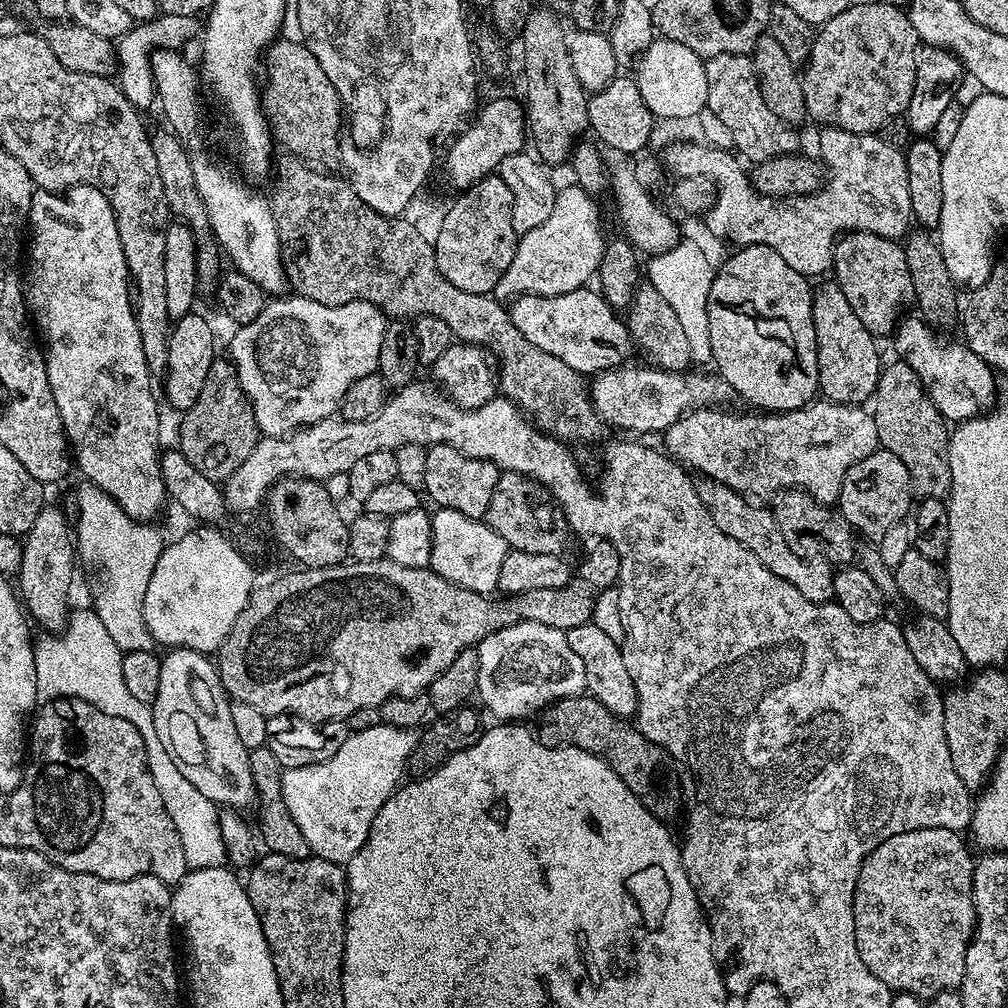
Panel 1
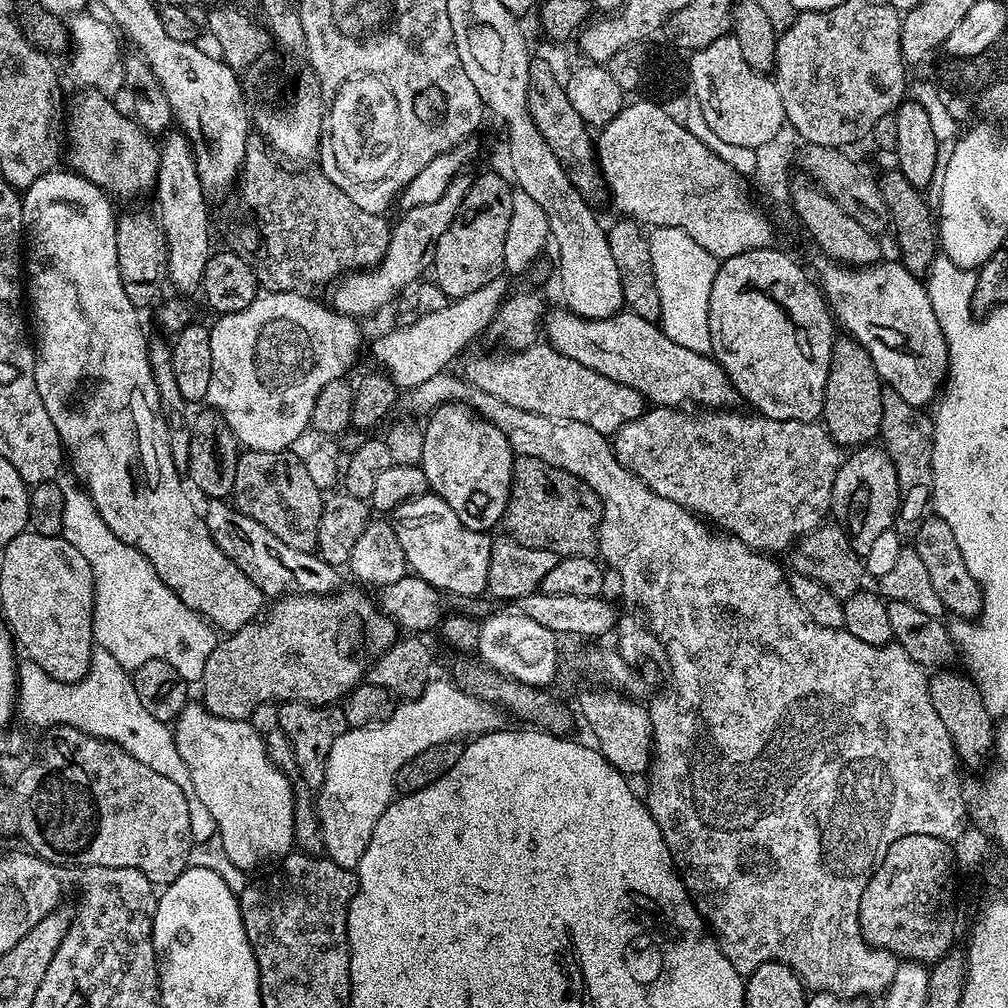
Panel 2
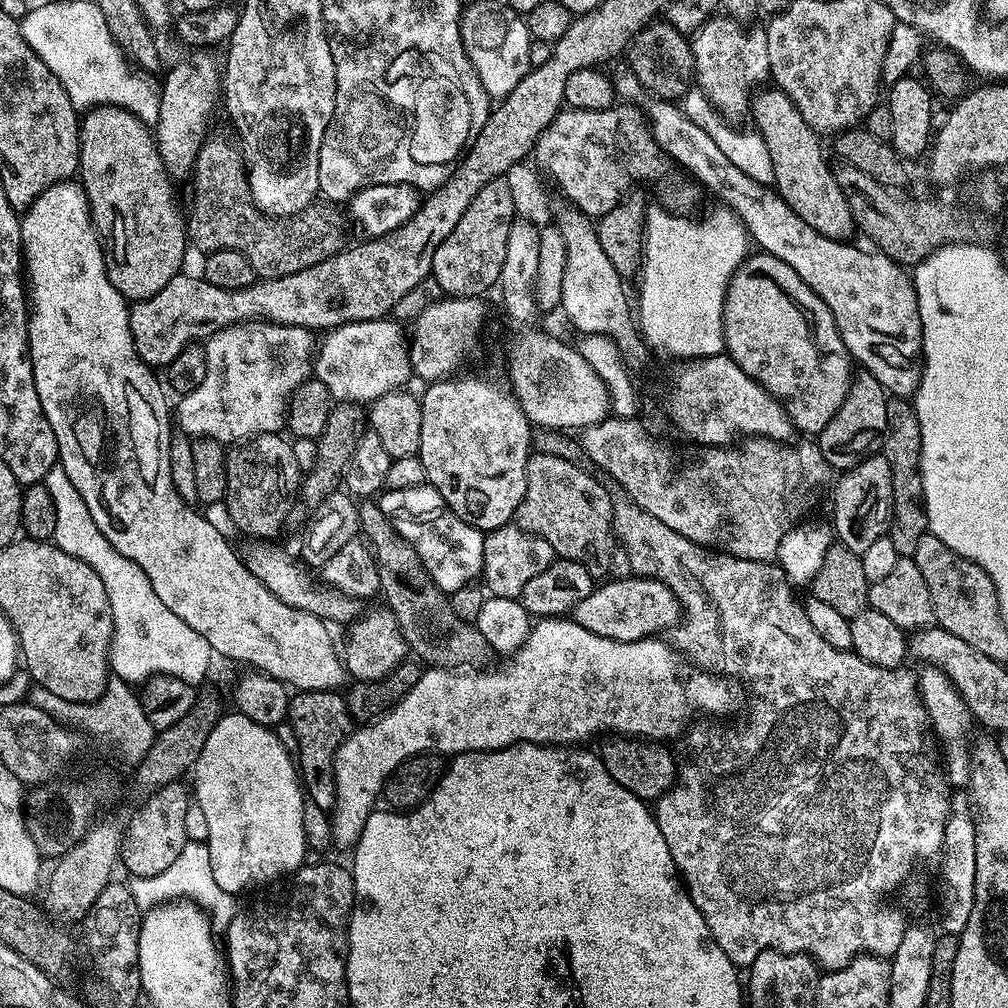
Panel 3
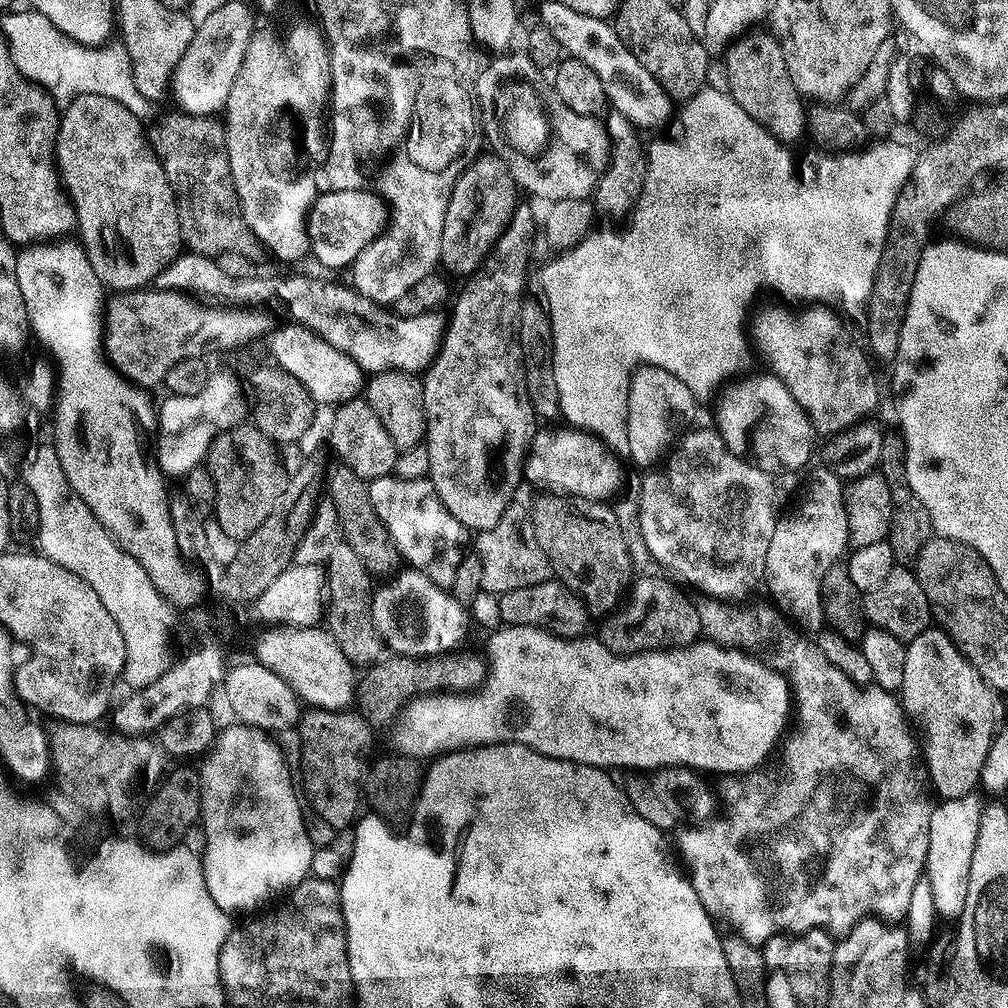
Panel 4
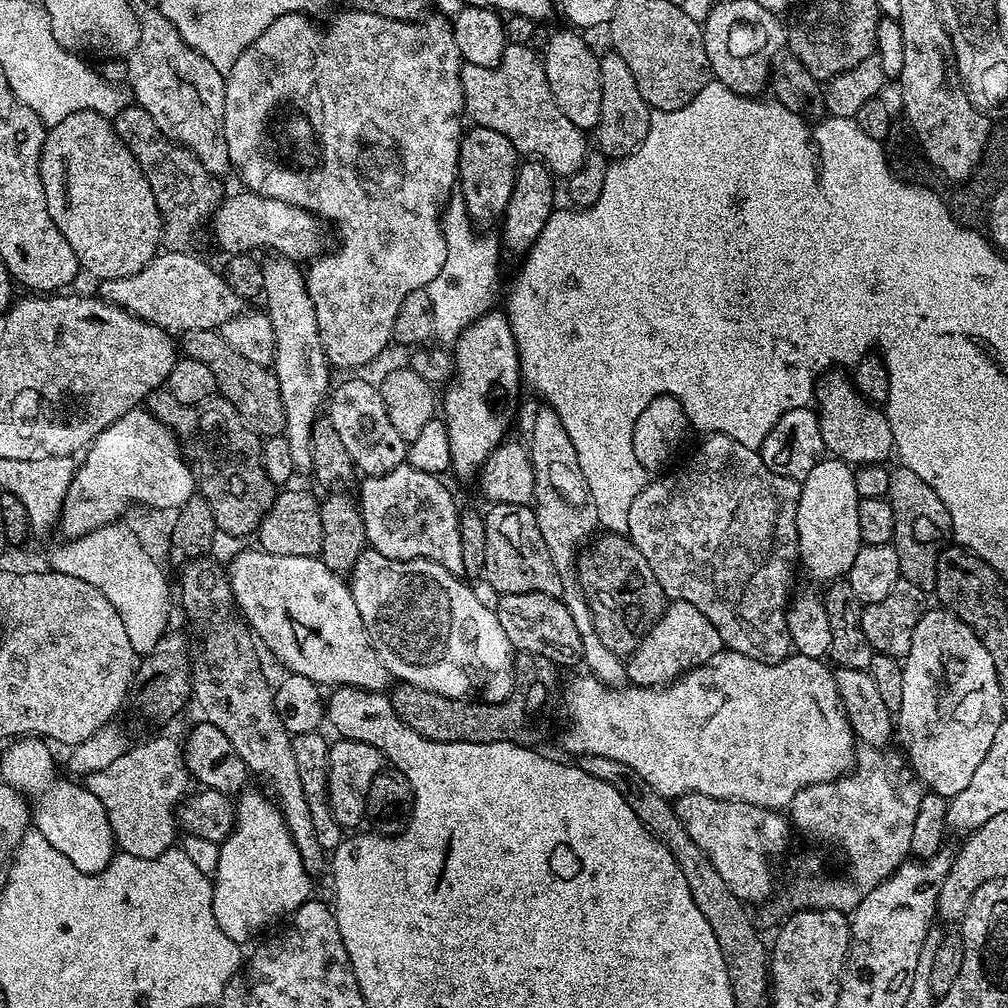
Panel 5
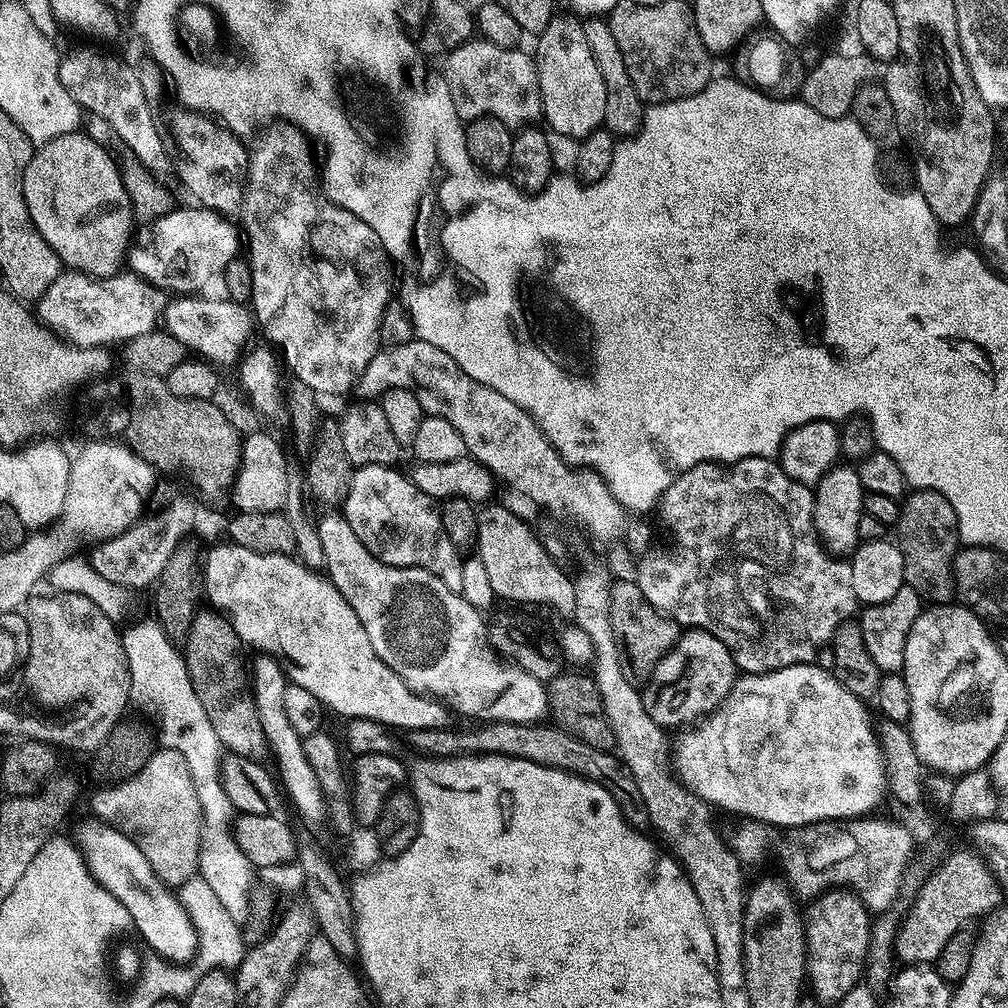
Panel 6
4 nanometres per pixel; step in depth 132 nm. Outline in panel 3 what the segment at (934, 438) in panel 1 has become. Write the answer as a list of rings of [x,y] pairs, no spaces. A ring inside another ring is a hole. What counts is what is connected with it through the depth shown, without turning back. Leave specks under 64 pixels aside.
[[[889,399],[886,406],[888,430],[884,433],[882,455],[890,462],[890,474],[894,482],[894,502],[892,503],[892,522],[888,535],[894,542],[894,550],[902,558],[915,557],[918,550],[918,538],[928,532],[928,515],[924,512],[924,491],[920,481],[920,427],[916,409],[907,399]]]

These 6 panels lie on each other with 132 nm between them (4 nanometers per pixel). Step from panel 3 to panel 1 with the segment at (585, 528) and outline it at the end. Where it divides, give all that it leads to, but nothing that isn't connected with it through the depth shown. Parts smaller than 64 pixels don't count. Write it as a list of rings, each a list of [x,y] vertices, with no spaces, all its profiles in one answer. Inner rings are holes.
[[[501,471],[490,498],[486,523],[507,542],[509,549],[527,554],[563,553],[564,536],[556,529],[558,508],[553,497],[536,481],[522,473]]]

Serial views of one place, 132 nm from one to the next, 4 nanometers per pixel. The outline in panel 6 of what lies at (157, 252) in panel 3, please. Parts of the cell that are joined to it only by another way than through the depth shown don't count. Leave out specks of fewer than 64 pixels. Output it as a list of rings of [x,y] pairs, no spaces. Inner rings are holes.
[[[84,130],[62,134],[33,151],[24,171],[26,206],[38,234],[73,272],[103,278],[125,267],[134,244],[134,217],[121,173],[118,160]]]

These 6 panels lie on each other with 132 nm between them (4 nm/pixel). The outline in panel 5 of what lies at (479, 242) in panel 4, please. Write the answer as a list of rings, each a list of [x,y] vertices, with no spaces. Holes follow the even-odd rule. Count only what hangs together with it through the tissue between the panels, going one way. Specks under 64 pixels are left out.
[[[478,124],[460,138],[458,161],[458,192],[464,195],[462,207],[473,221],[488,220],[492,212],[503,214],[510,202],[510,194],[518,167],[518,153],[512,143],[498,130]]]

